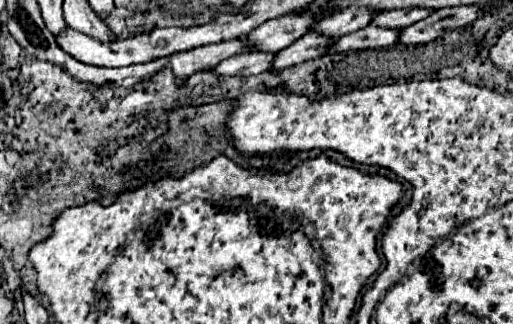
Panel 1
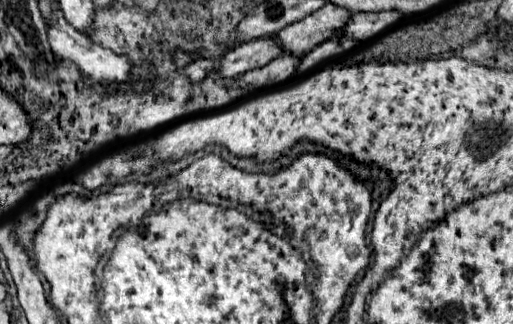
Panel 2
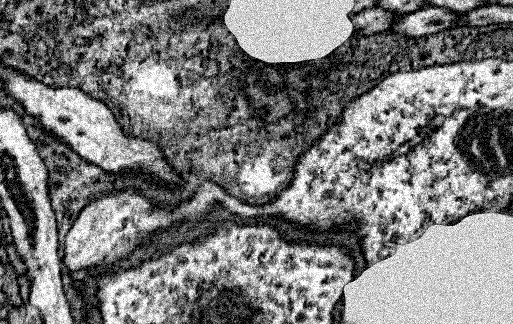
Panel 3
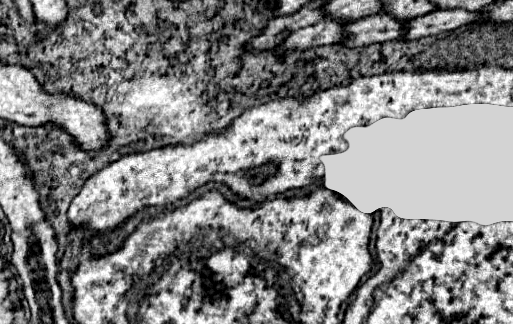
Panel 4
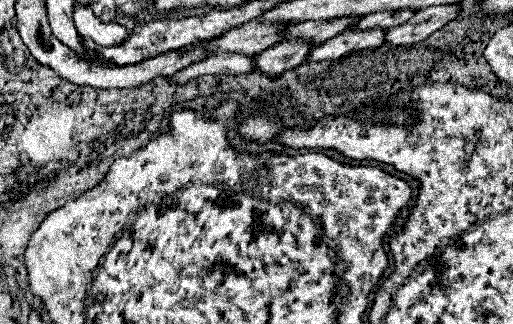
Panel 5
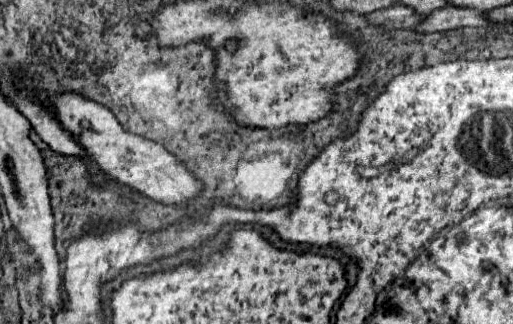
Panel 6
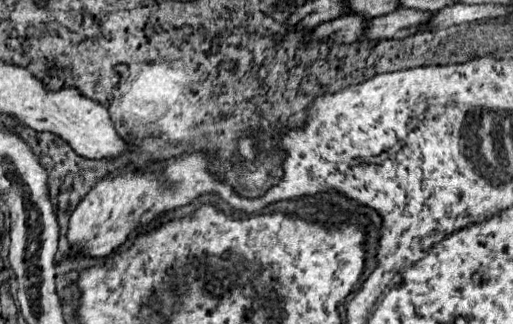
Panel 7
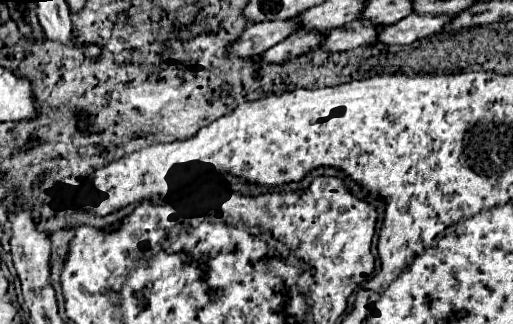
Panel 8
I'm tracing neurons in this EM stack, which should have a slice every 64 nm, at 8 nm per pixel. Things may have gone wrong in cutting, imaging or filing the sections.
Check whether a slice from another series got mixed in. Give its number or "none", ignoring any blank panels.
none

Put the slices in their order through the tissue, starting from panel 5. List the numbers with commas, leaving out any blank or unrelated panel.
5, 1, 2, 8, 4, 7, 3, 6

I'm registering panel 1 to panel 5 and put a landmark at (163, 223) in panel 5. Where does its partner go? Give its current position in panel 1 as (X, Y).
(166, 224)

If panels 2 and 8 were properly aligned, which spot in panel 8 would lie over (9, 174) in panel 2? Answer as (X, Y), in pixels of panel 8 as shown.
(2, 149)

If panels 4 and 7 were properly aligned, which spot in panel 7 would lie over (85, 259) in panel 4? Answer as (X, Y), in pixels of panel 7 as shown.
(81, 261)

